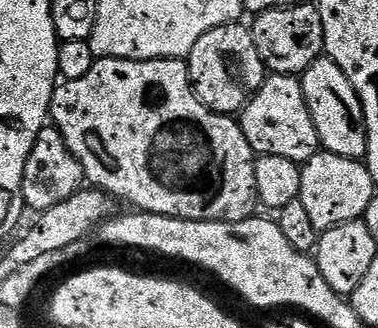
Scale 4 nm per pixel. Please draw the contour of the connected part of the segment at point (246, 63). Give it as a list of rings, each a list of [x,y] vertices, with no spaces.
[[[240,22],[228,23],[226,27],[216,27],[203,33],[203,37],[195,41],[195,49],[191,49],[187,56],[193,88],[198,97],[218,115],[233,117],[244,111],[267,78],[266,56],[252,30],[241,26]]]

